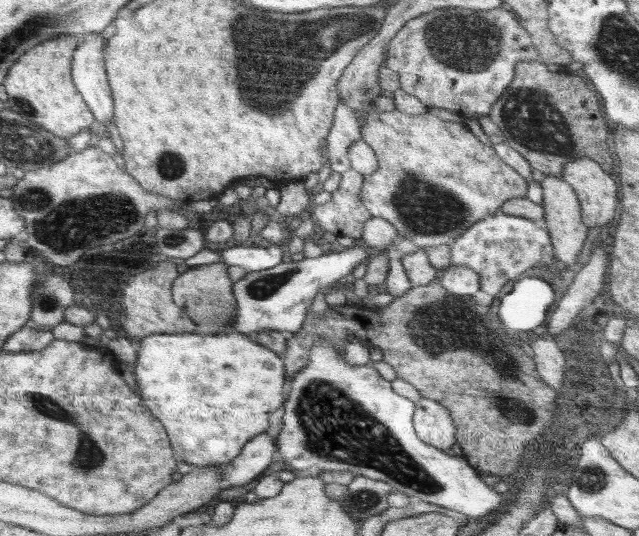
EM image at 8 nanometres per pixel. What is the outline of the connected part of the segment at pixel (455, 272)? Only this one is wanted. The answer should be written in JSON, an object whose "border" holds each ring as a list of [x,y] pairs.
{"border":[[[450,265],[440,272],[439,281],[451,294],[471,296],[480,289],[480,276],[466,266]]]}

